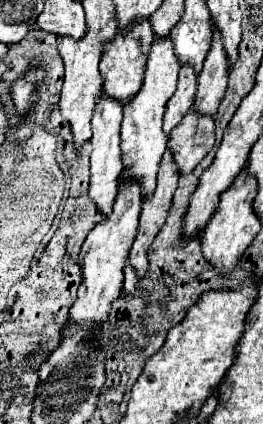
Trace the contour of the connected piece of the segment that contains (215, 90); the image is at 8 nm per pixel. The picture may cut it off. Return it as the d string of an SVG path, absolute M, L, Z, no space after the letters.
M213 27L213 45L209 55L205 57L203 69L199 73L199 89L195 95L195 109L205 115L215 115L217 107L227 89L227 71L229 61L225 59L225 47L221 47L221 37L217 35L217 27Z

